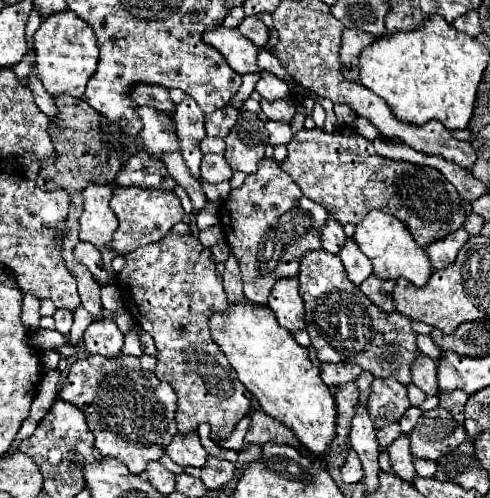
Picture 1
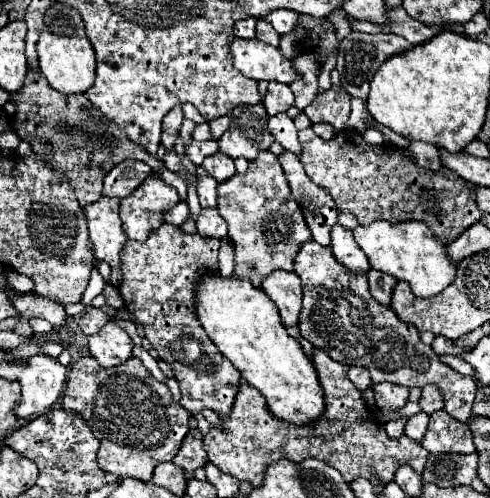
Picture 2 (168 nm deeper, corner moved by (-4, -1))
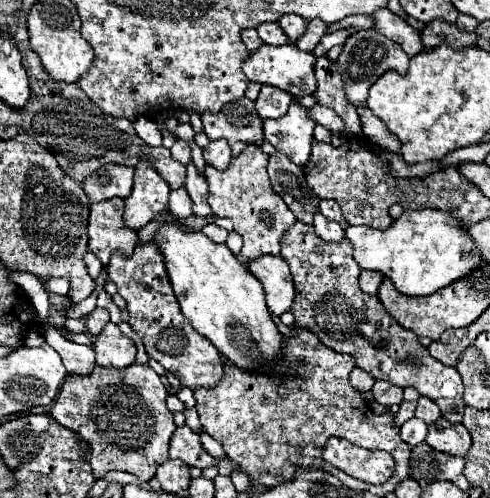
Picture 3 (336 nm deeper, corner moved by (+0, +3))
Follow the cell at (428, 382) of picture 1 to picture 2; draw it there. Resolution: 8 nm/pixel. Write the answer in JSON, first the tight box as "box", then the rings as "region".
{"box":[420,384,444,414],"region":[[[428,384],[422,388],[422,398],[420,398],[420,406],[426,414],[432,414],[436,410],[444,408],[444,400],[438,388],[434,388],[434,384]]]}

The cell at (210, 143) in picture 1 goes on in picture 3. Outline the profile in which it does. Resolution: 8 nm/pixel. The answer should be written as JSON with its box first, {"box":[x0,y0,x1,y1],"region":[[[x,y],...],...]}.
{"box":[170,140,190,164],"region":[[[176,140],[174,146],[170,148],[170,152],[172,152],[172,156],[174,156],[180,164],[188,164],[188,160],[190,160],[190,146],[188,146],[188,142]]]}

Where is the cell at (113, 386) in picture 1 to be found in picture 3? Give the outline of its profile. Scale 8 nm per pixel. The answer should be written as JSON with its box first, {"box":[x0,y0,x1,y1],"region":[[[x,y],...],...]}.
{"box":[50,364,176,482],"region":[[[132,364],[122,370],[96,366],[88,376],[74,376],[74,374],[66,376],[58,400],[52,404],[50,416],[64,428],[76,432],[80,442],[86,442],[90,446],[86,460],[92,466],[94,478],[102,478],[106,472],[112,470],[122,470],[136,474],[140,480],[148,482],[156,474],[156,468],[168,460],[170,436],[176,430],[172,422],[172,412],[166,408],[166,396],[168,392],[160,376],[150,366]]]}

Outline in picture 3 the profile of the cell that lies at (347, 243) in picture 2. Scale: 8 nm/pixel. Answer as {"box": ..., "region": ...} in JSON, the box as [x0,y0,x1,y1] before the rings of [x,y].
{"box":[314,212,344,242],"region":[[[320,212],[314,214],[314,230],[324,242],[340,242],[344,238],[344,230],[340,228],[340,224],[334,220],[328,220]]]}

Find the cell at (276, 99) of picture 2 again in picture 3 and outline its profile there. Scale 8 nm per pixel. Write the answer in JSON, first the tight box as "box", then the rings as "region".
{"box":[256,86,292,120],"region":[[[262,86],[260,96],[256,100],[256,110],[262,120],[280,118],[282,114],[286,114],[290,102],[292,102],[292,96],[286,94],[284,90],[278,90],[274,86]]]}

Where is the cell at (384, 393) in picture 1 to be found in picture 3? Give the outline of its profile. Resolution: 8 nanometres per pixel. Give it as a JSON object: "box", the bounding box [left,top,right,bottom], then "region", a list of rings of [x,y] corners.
{"box":[372,380,402,406],"region":[[[376,380],[376,384],[372,386],[372,394],[374,400],[380,402],[382,406],[392,406],[392,404],[400,404],[402,398],[402,388],[386,382],[386,380]]]}

